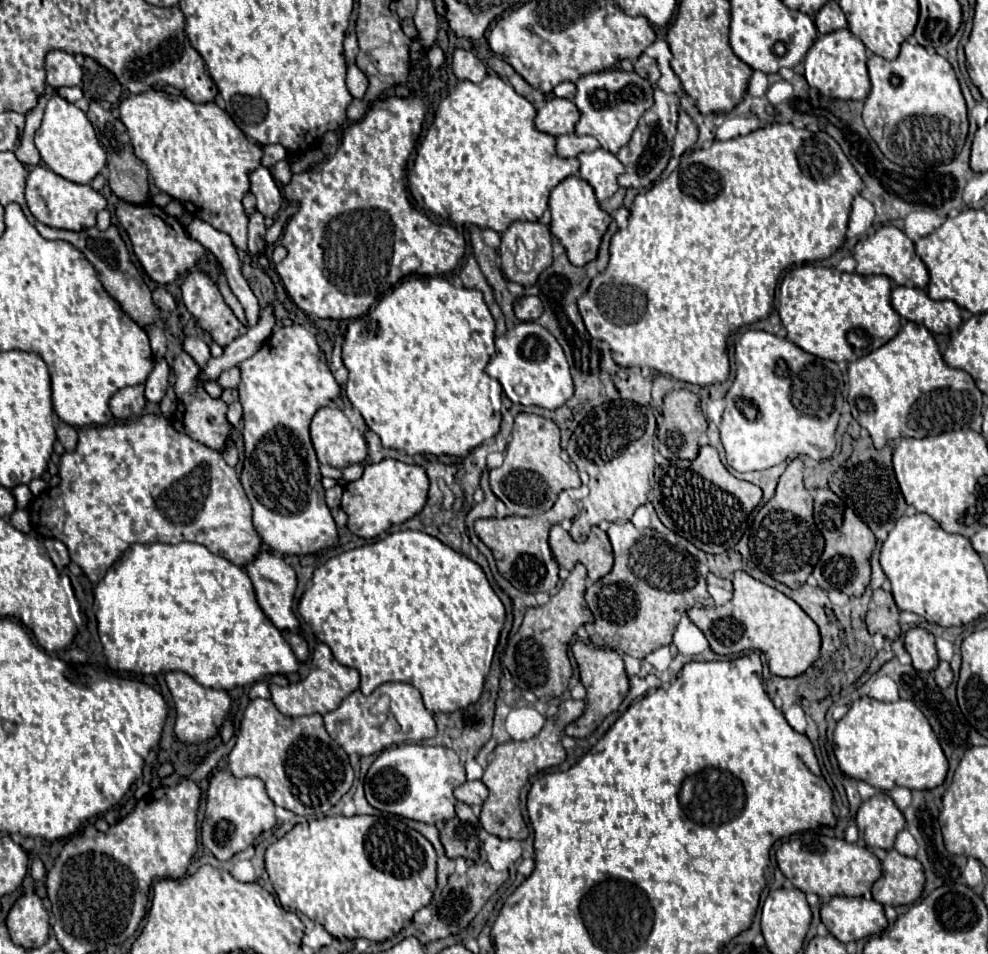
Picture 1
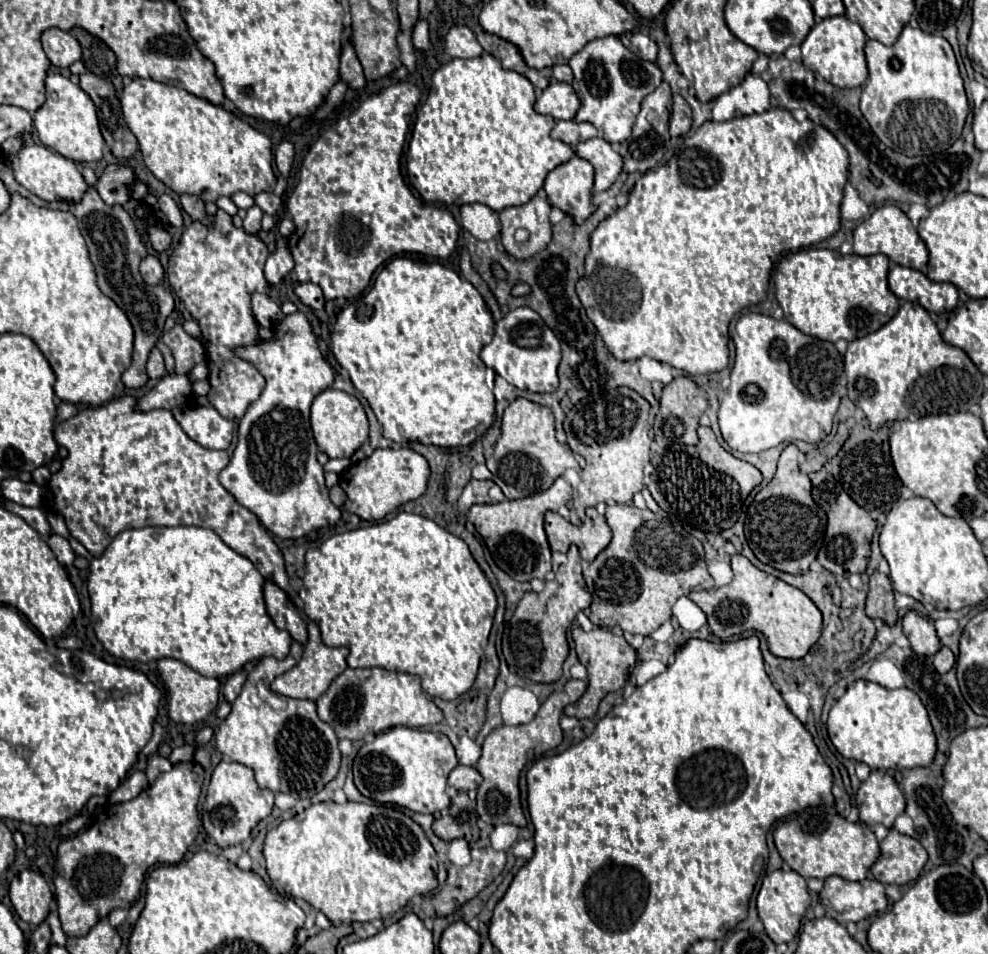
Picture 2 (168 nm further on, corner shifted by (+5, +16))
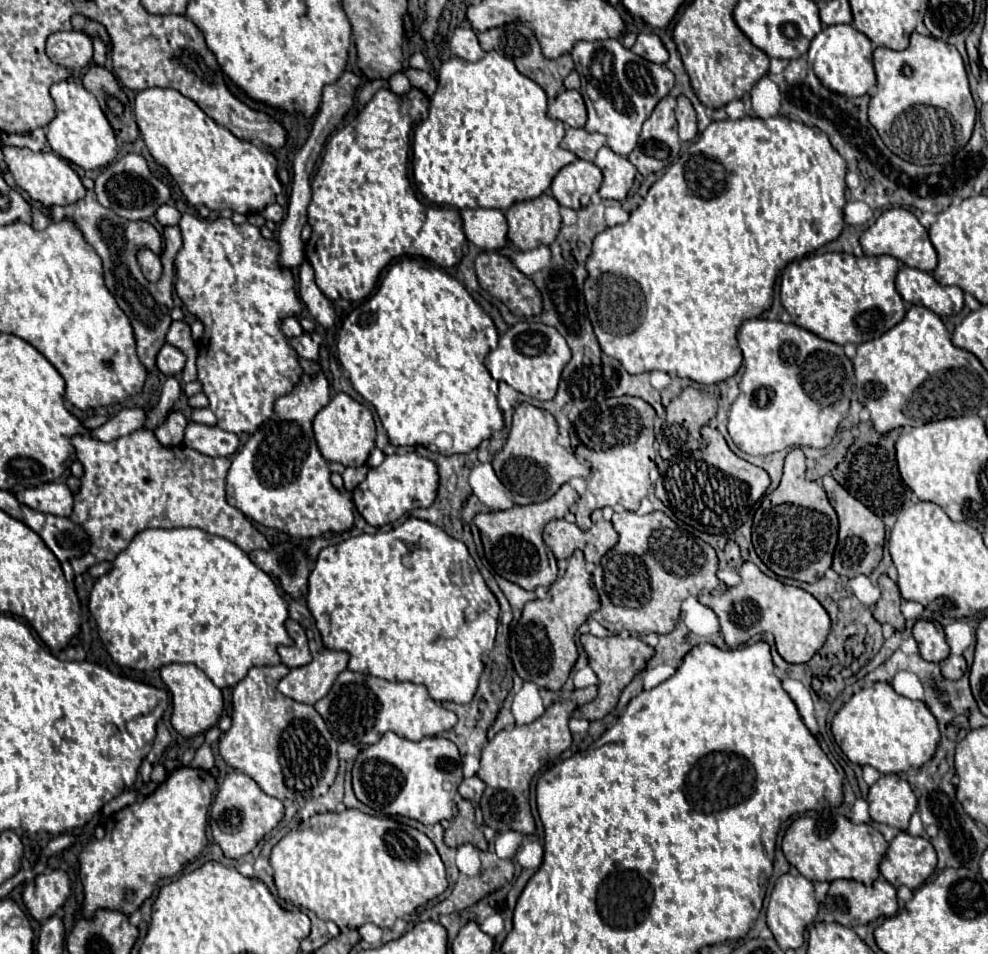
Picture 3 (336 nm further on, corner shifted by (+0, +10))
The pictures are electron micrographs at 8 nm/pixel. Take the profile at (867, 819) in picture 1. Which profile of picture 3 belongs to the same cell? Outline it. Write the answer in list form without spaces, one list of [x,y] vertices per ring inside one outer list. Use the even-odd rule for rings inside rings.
[[[897,774],[881,776],[867,796],[871,820],[899,830],[907,830],[909,818],[917,812],[917,798],[907,780]]]

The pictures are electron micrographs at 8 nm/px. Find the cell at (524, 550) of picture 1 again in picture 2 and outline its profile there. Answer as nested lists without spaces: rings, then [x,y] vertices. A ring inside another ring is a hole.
[[[564,478],[556,482],[542,494],[534,494],[520,500],[504,500],[498,504],[474,504],[468,518],[476,526],[484,544],[488,546],[494,562],[514,580],[544,580],[550,572],[550,546],[544,534],[544,514],[548,510],[558,510],[572,498],[572,486]]]

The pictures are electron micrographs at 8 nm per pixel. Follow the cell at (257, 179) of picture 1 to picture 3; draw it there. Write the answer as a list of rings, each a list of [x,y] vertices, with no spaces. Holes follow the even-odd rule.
[[[269,204],[261,214],[263,214],[265,220],[273,220],[277,224],[283,220],[283,208],[279,204]]]

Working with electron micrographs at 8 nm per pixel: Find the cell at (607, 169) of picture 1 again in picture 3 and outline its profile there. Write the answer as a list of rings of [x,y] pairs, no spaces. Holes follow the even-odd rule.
[[[603,146],[599,150],[593,164],[599,166],[603,172],[603,184],[599,188],[599,196],[613,198],[613,200],[625,200],[635,180],[635,172],[637,172],[635,166],[625,156],[615,154],[609,146]]]

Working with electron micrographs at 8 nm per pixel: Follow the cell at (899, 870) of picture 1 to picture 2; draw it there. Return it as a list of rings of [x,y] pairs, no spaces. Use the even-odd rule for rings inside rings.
[[[894,828],[880,842],[880,850],[882,854],[872,866],[872,876],[882,884],[902,886],[914,882],[928,860],[928,854],[918,840],[904,836]]]

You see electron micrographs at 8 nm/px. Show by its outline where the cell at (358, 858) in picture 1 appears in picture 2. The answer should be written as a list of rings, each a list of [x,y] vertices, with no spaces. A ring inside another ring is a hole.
[[[318,802],[308,806],[304,812],[282,820],[276,828],[272,828],[266,834],[266,842],[264,842],[264,858],[266,858],[266,868],[268,868],[268,876],[272,880],[272,886],[283,896],[294,899],[306,900],[310,902],[316,910],[324,912],[326,918],[330,920],[332,925],[338,926],[346,920],[346,922],[372,922],[378,918],[384,918],[400,908],[404,908],[412,896],[416,894],[428,894],[438,886],[436,880],[436,868],[438,868],[438,856],[430,844],[430,840],[426,838],[426,834],[422,832],[422,828],[404,812],[400,812],[398,808],[394,808],[392,804],[362,804],[362,802],[346,802],[346,804],[336,804],[336,802]]]

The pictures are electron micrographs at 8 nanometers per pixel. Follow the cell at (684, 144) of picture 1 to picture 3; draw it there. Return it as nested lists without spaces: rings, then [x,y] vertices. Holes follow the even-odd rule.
[[[683,94],[677,98],[675,116],[679,122],[679,138],[681,140],[693,140],[697,136],[697,114],[695,114],[689,98]]]

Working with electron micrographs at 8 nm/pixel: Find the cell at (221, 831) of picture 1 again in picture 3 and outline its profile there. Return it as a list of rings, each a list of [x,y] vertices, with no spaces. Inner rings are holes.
[[[229,772],[223,780],[223,784],[219,786],[217,790],[217,796],[215,796],[215,802],[211,806],[211,834],[213,834],[213,840],[221,846],[223,854],[227,858],[241,858],[245,856],[247,852],[251,852],[257,842],[267,834],[271,832],[281,820],[283,820],[283,802],[265,794],[259,784],[249,778],[247,774],[243,772]]]

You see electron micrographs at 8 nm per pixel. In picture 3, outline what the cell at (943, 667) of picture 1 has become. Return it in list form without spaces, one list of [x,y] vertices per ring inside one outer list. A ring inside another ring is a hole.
[[[951,654],[949,658],[945,658],[941,662],[941,670],[943,670],[943,676],[947,680],[959,680],[963,676],[963,672],[967,670],[967,662],[963,656],[955,656]]]

